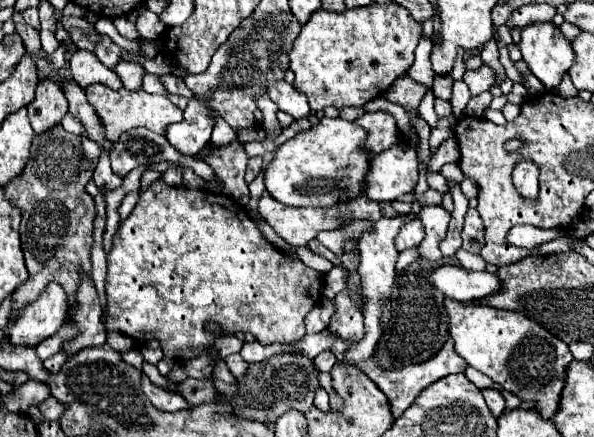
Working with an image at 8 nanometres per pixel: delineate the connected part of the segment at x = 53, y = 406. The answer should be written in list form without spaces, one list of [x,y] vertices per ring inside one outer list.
[[[52,396],[48,400],[44,400],[38,408],[40,408],[40,412],[44,414],[46,420],[60,420],[62,418],[62,402],[54,400]]]

